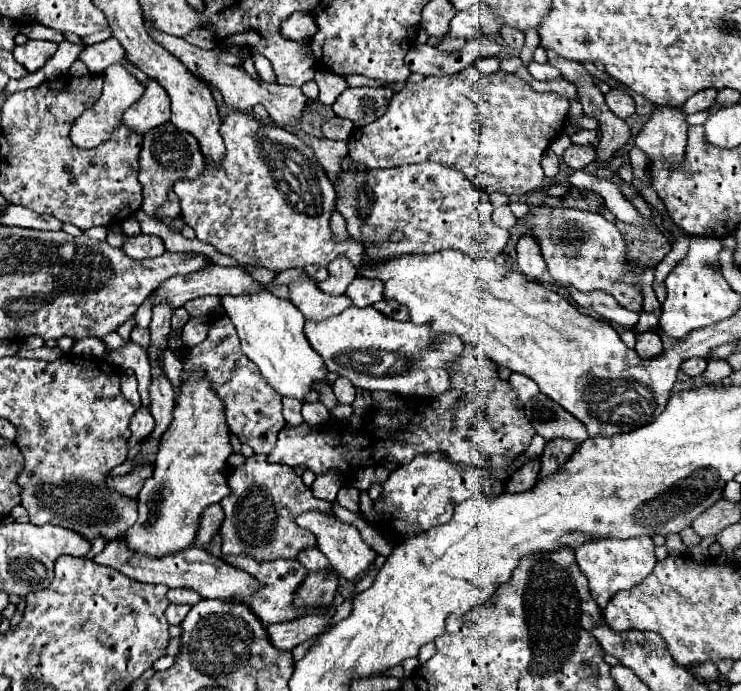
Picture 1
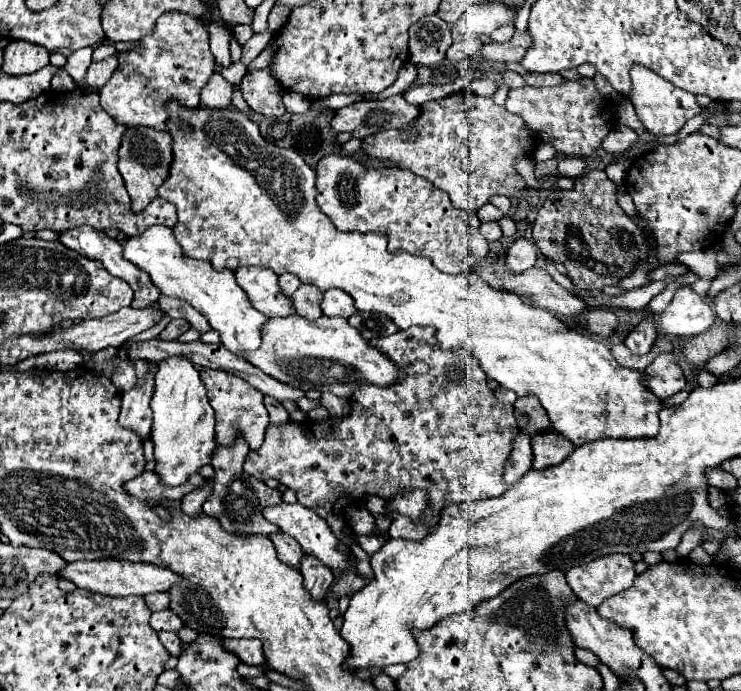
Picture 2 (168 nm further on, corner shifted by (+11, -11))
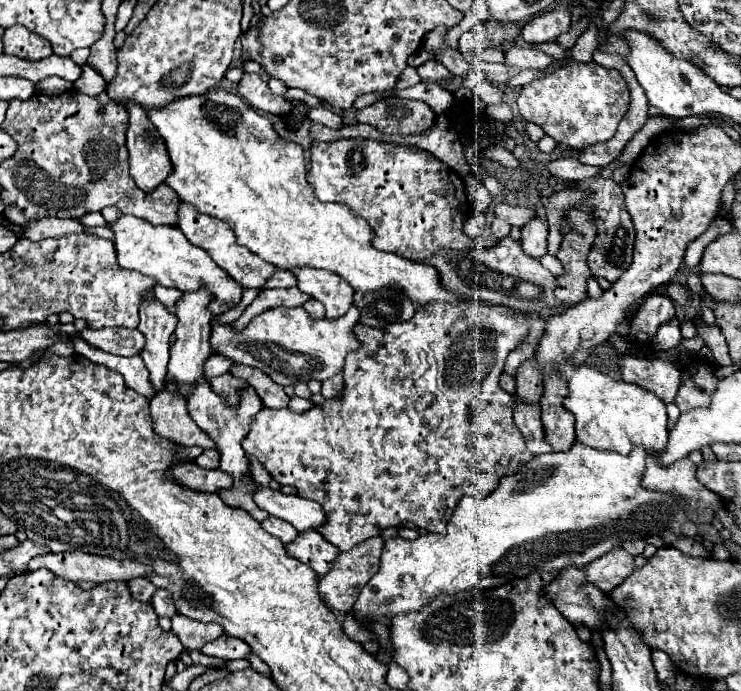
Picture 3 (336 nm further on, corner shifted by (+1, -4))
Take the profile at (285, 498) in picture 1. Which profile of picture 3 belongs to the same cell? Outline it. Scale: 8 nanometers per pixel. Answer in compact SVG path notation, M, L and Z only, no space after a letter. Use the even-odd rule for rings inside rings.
M203 380L203 384L199 384L199 388L195 388L195 396L191 396L191 400L187 400L187 408L189 408L189 416L193 418L193 422L211 436L211 440L217 444L217 450L221 454L221 470L227 472L231 478L233 478L233 486L227 488L227 490L221 490L219 492L219 498L229 504L229 506L235 506L235 508L243 508L247 510L255 520L263 522L269 518L267 512L263 512L255 500L253 500L253 492L255 492L255 486L257 482L253 480L253 474L251 474L251 462L247 460L247 454L243 450L243 440L245 436L249 434L249 428L251 428L251 420L255 416L255 412L259 412L263 408L263 402L261 398L257 396L257 392L249 386L243 396L241 396L241 406L239 408L231 408L227 404L223 404L223 400L219 400L219 396L215 396L215 392L211 392L211 386L207 380Z

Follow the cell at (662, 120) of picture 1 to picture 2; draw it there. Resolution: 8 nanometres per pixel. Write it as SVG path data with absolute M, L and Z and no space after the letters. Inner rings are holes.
M635 63L631 67L631 83L633 83L633 91L631 91L629 99L635 105L635 111L637 111L639 119L643 121L643 125L647 127L647 131L657 133L657 137L677 133L689 119L693 119L701 111L705 111L705 107L701 107L697 103L697 97L693 93L673 87L667 79L661 79L657 73L653 73L641 65L635 65Z

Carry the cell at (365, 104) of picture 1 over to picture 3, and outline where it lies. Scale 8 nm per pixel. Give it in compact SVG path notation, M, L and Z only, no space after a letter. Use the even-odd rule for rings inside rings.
M389 96L357 110L357 122L371 124L385 134L419 134L429 128L433 120L435 114L425 102L405 100L399 96Z

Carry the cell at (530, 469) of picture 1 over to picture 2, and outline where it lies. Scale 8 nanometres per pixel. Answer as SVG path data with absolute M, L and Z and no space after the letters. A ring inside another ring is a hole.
M519 431L519 435L513 439L513 451L507 459L505 465L505 483L509 487L513 487L529 469L533 463L533 453L531 453L531 437L525 435L523 431Z

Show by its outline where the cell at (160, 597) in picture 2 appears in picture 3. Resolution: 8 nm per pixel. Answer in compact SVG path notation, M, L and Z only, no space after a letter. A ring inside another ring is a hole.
M147 578L133 580L133 582L129 584L129 588L131 588L131 592L135 594L135 598L141 600L141 602L149 602L149 600L153 598L153 594L157 592L157 586L155 586L151 580L147 580Z

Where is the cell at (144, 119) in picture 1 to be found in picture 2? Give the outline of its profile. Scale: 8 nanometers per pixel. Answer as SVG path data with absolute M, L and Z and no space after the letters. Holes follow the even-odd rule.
M167 11L155 23L151 35L139 41L137 49L119 53L119 67L99 91L101 107L127 127L157 127L169 115L165 105L173 99L183 107L199 107L199 93L215 73L215 57L209 51L209 31L201 19Z

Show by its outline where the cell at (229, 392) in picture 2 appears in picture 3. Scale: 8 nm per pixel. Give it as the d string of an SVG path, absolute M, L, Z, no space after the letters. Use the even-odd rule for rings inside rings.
M225 372L225 374L221 374L221 376L211 378L209 384L211 384L211 388L215 390L215 394L223 398L225 404L229 404L229 406L235 408L235 406L239 406L239 402L241 402L241 392L243 392L243 388L247 388L249 382L243 380L243 378L233 376L231 372Z

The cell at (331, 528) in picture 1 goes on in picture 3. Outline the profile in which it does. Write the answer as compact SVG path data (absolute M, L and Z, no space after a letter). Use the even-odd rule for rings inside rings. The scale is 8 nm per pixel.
M261 486L253 500L259 508L267 510L271 516L287 520L293 524L299 532L317 530L323 524L327 524L327 516L321 508L321 504L315 504L313 500L305 500L301 496L285 496L279 490L273 490L269 486Z

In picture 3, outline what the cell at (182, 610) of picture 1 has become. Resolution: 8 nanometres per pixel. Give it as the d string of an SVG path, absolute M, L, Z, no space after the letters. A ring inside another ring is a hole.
M157 590L155 596L151 598L151 604L157 612L157 616L167 616L167 618L173 618L177 614L177 608L173 606L173 598L167 590Z

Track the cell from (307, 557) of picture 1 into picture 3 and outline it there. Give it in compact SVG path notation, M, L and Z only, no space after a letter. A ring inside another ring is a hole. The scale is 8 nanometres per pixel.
M269 518L269 520L261 522L261 526L263 526L269 534L281 538L285 544L295 542L295 538L299 536L299 532L297 532L289 522L283 522L283 520L279 520L279 518Z

